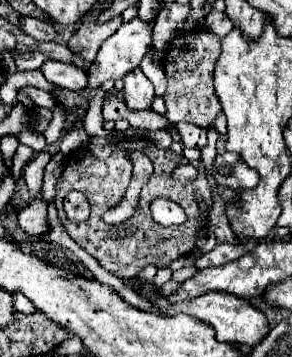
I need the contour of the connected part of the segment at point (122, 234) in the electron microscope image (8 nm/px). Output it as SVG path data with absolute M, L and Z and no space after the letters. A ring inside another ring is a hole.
M151 148L151 162L155 166L155 172L151 176L151 180L143 186L141 190L141 198L139 198L139 208L137 208L137 214L131 216L129 220L125 220L123 224L117 224L117 226L107 226L103 222L103 212L99 208L91 208L91 216L85 220L85 222L71 222L67 216L65 216L65 210L63 210L63 198L67 192L71 192L73 188L77 188L77 170L75 170L75 182L71 180L71 166L65 170L69 172L69 176L63 172L57 180L57 196L55 196L55 204L57 204L57 212L59 212L59 220L61 224L65 226L67 234L81 246L85 248L105 270L113 272L115 276L127 280L127 278L133 278L139 274L141 268L145 268L147 264L155 264L155 266L169 266L173 260L189 254L195 250L195 244L197 244L197 236L199 232L203 230L203 224L209 216L209 210L211 210L211 186L207 182L207 174L205 174L205 166L199 162L199 160L191 160L191 164L199 170L199 176L195 182L191 184L179 184L171 178L171 172L173 172L173 162L179 160L179 162L185 162L185 158L181 158L181 154L173 154L173 150L161 150L161 148ZM195 192L201 194L203 202L207 204L207 210L203 210L197 200L195 200ZM155 198L169 198L169 200L175 200L185 212L187 212L187 220L181 224L181 226L157 226L157 222L153 220L151 216L151 202Z

